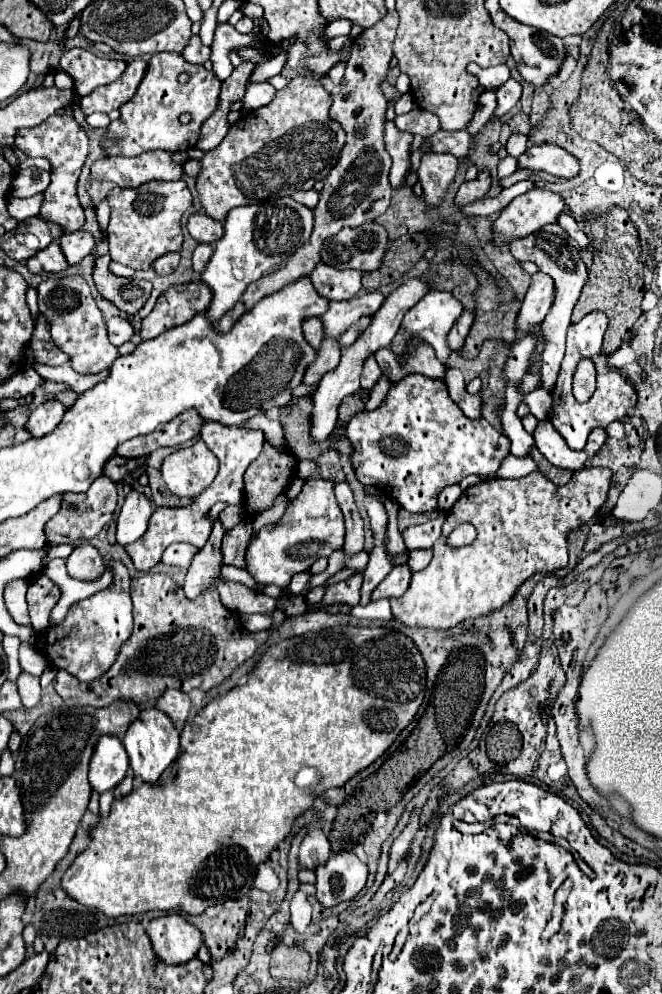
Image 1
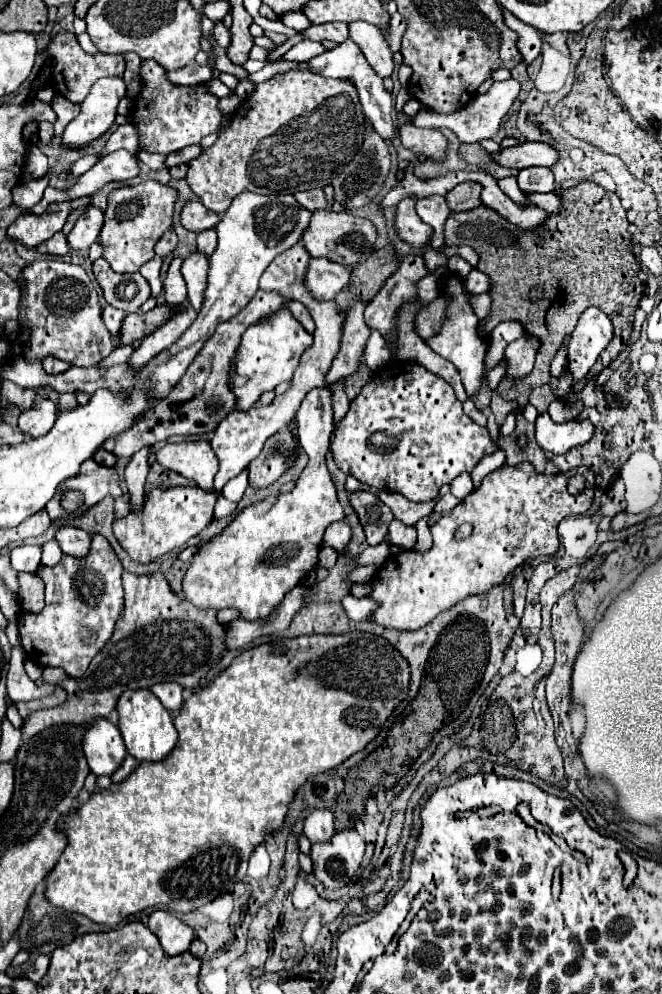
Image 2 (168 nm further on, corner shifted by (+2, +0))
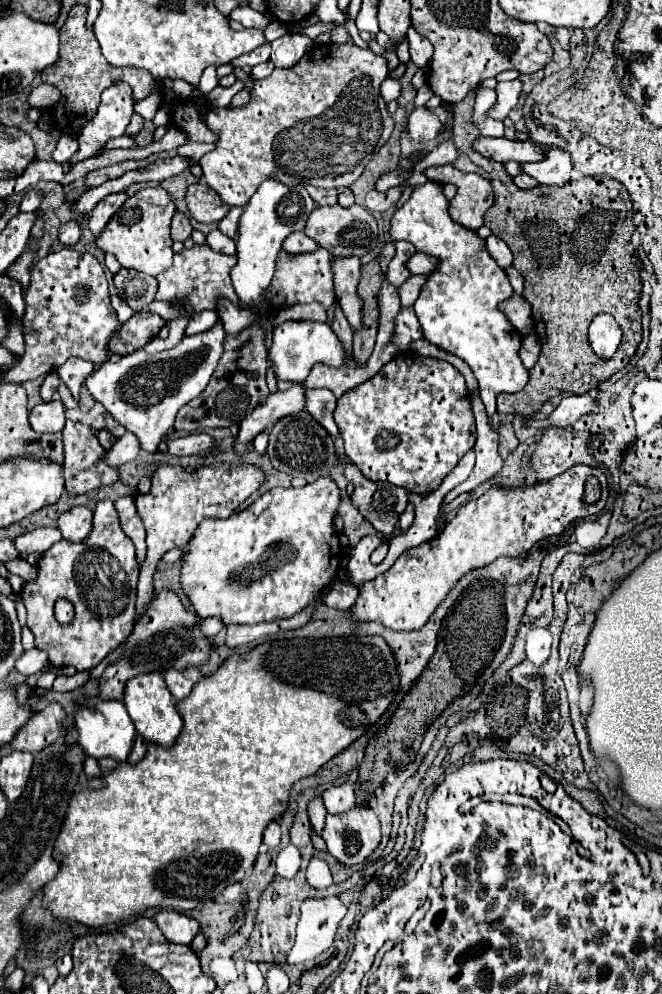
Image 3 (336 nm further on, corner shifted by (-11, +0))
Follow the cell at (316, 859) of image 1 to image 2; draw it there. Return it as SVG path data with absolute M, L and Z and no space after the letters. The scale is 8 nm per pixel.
M311 810L309 816L305 818L305 834L311 840L311 844L329 840L333 832L335 832L335 824L331 810Z

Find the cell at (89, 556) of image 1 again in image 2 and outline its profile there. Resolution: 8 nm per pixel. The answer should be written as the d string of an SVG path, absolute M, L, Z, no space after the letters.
M67 524L67 526L57 528L55 540L57 540L59 548L61 548L65 554L69 554L69 556L85 556L85 552L89 550L89 540L91 540L91 536L89 536L85 530Z

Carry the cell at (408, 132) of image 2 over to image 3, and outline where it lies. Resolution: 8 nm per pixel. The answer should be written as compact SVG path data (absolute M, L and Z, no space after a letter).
M418 106L410 112L408 116L408 134L412 140L416 142L428 142L428 140L434 140L442 130L442 122L438 120L438 116L424 108L424 106Z

